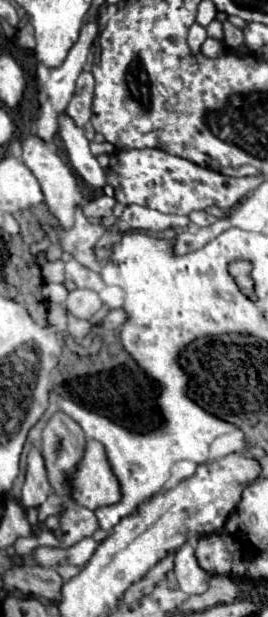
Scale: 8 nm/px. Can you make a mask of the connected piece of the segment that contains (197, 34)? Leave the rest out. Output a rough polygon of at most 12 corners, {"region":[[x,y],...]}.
{"region":[[199,24],[189,28],[187,44],[191,54],[201,52],[207,38]]}

